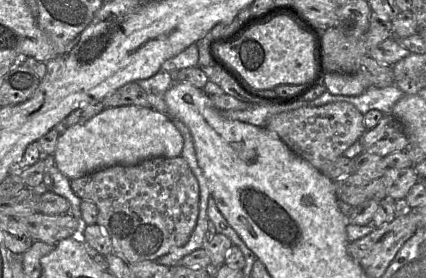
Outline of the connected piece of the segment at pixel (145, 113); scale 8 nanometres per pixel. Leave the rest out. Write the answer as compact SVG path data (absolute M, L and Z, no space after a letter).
M109 107L83 124L61 133L53 153L55 165L69 180L115 165L133 166L155 157L181 156L184 138L167 113L152 107Z

